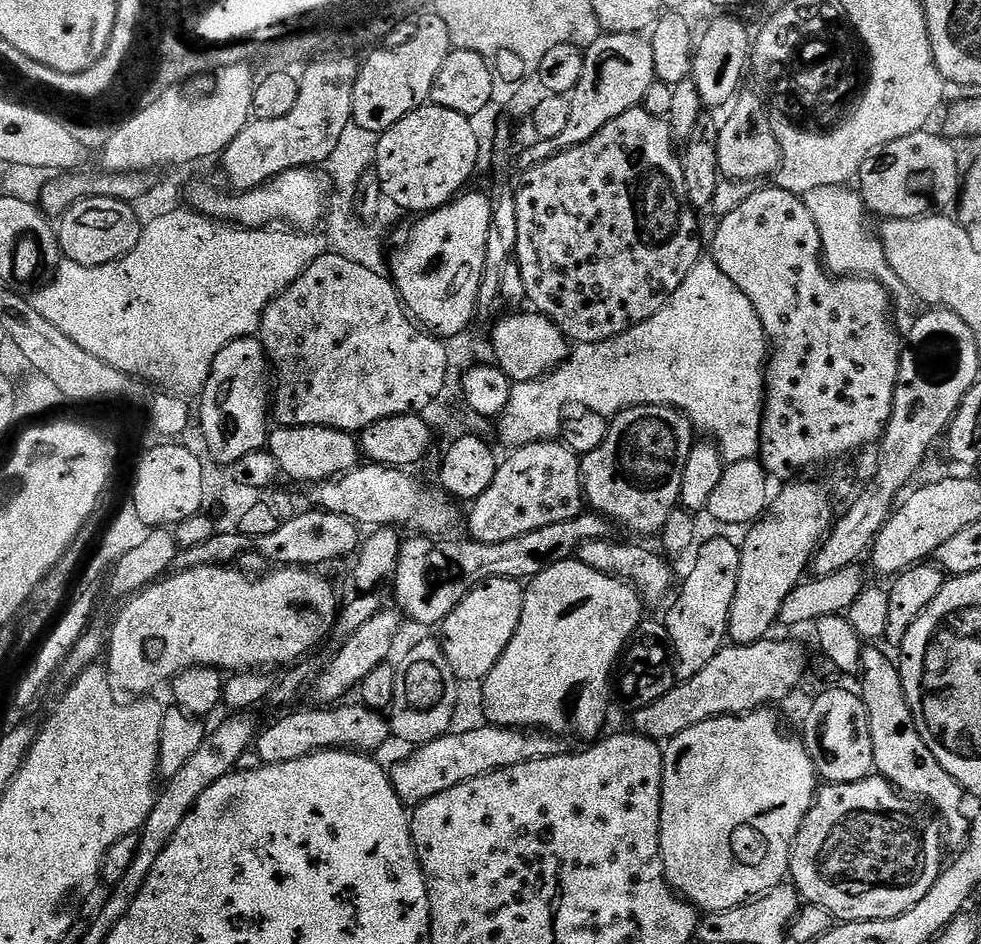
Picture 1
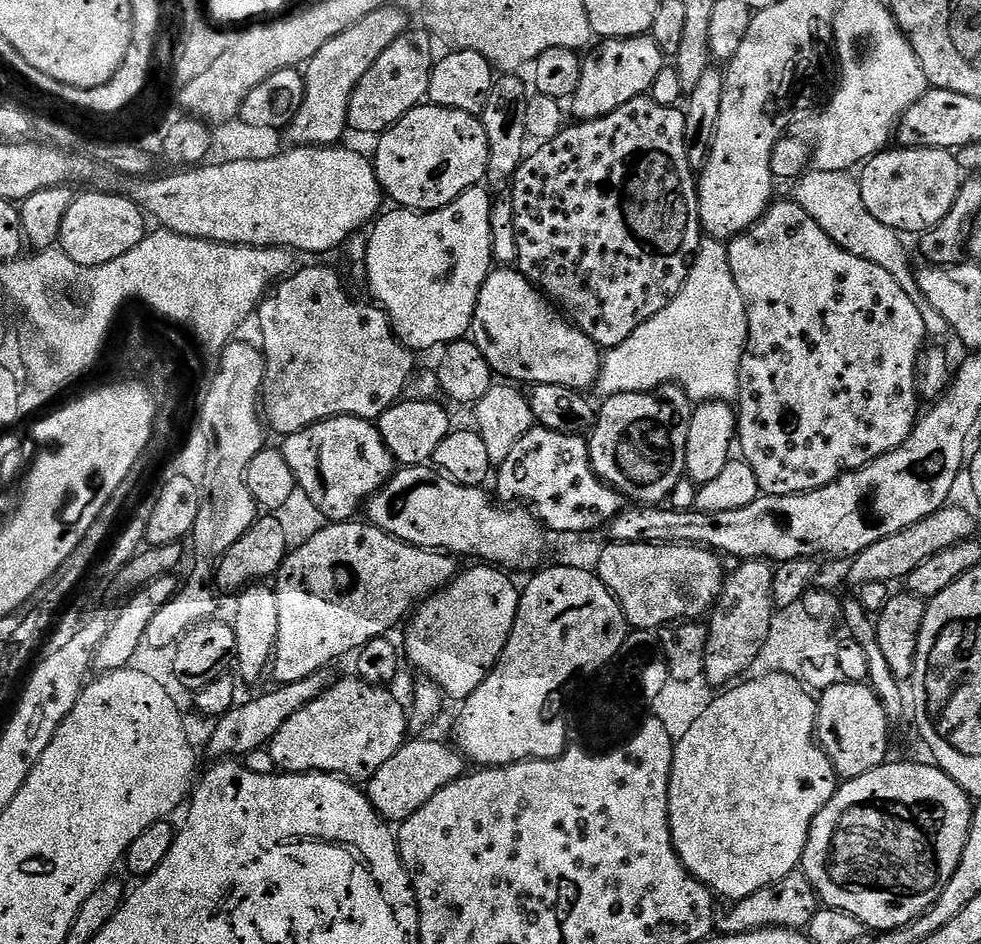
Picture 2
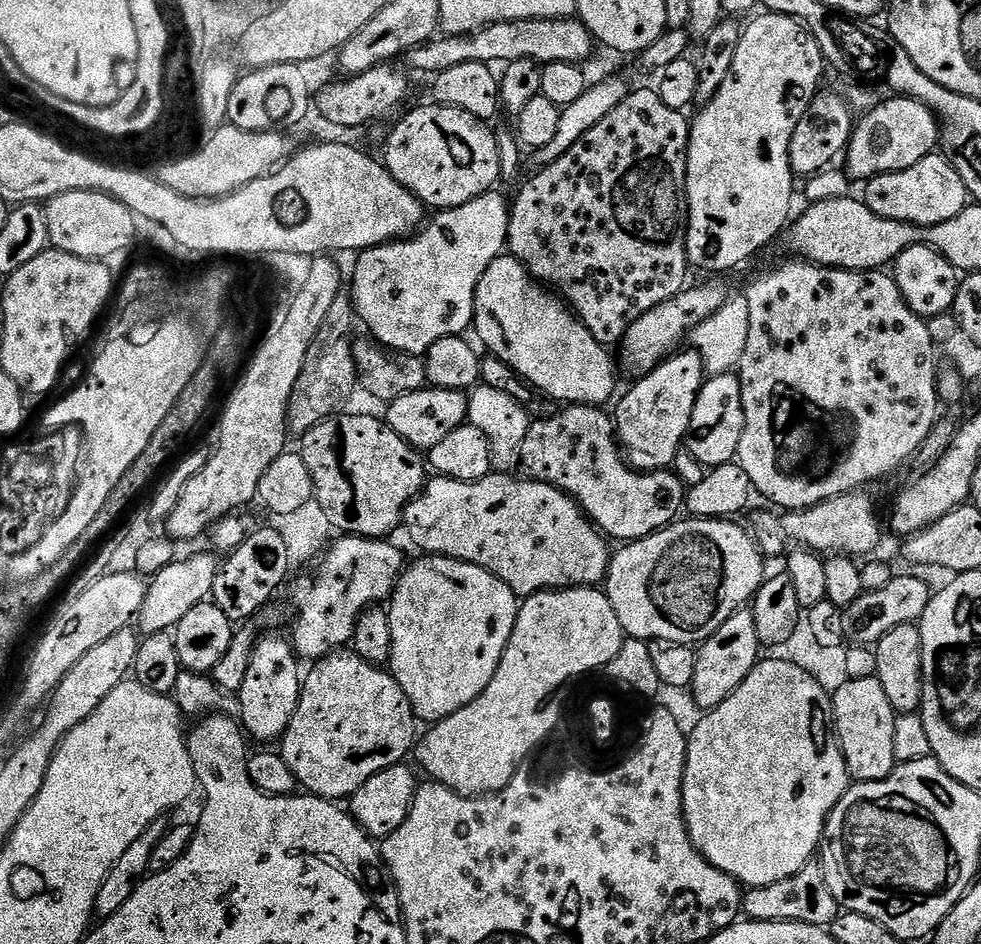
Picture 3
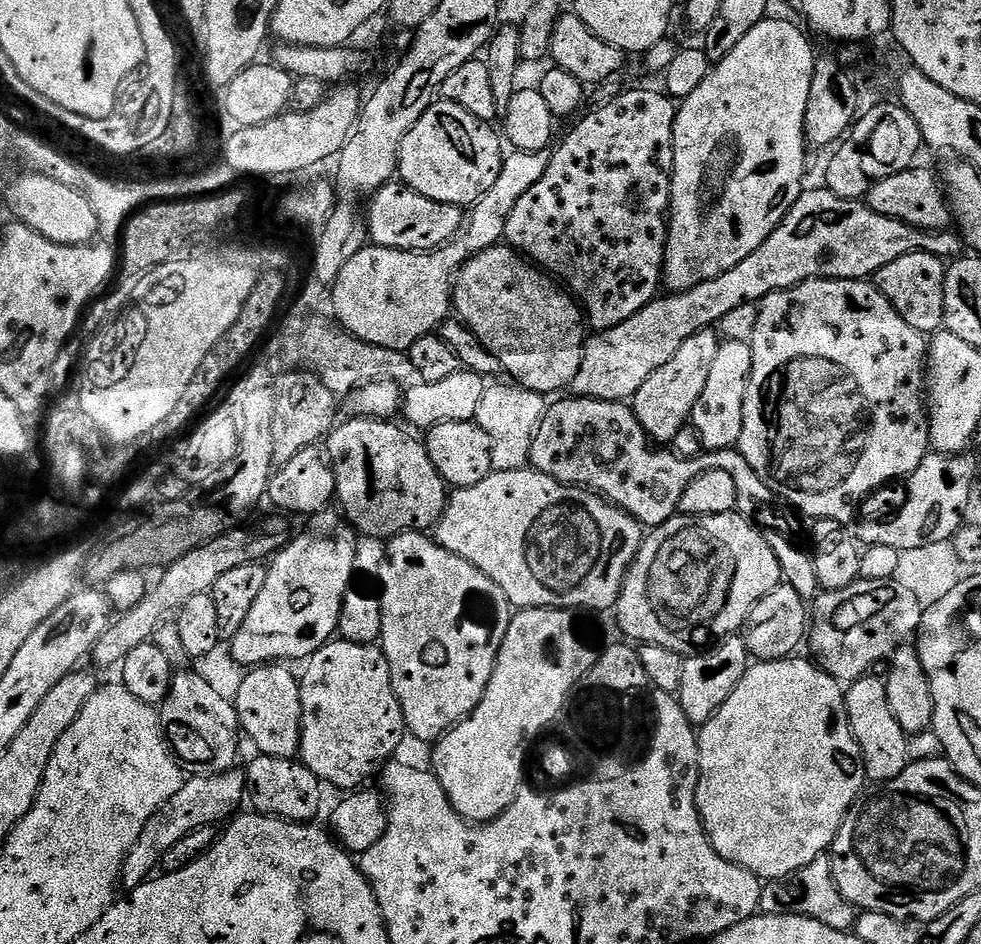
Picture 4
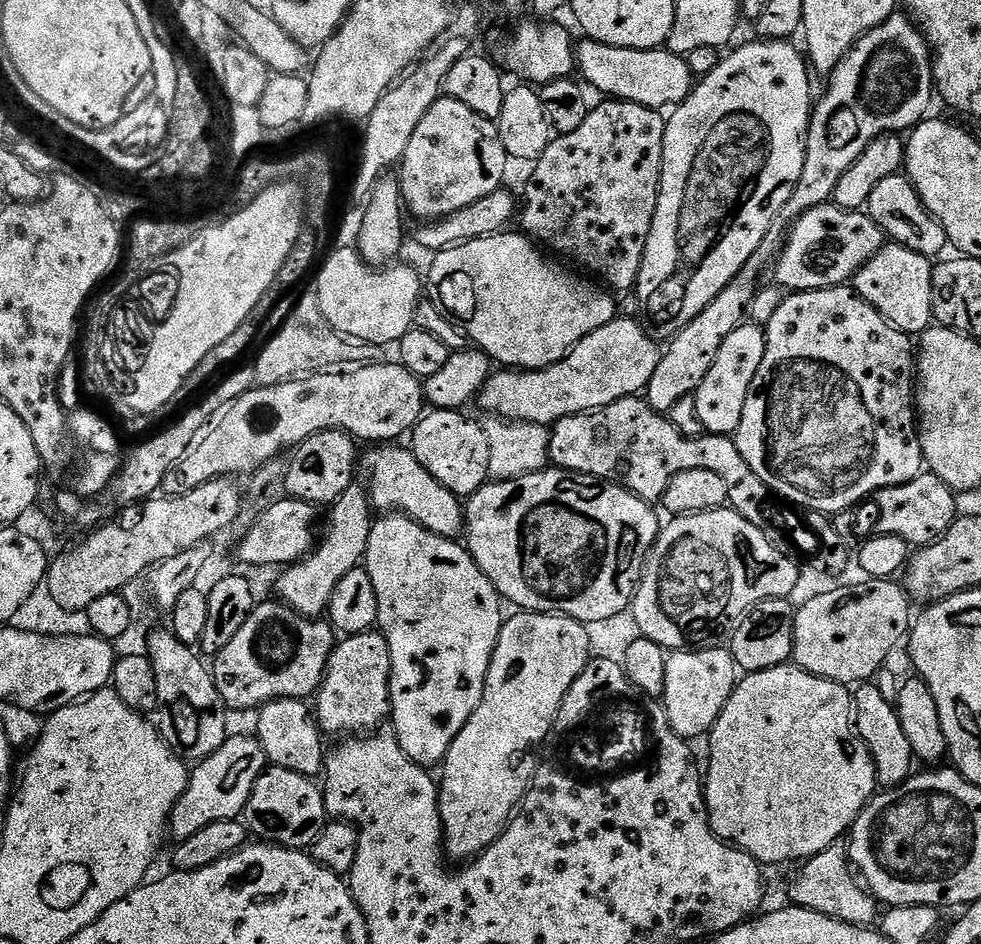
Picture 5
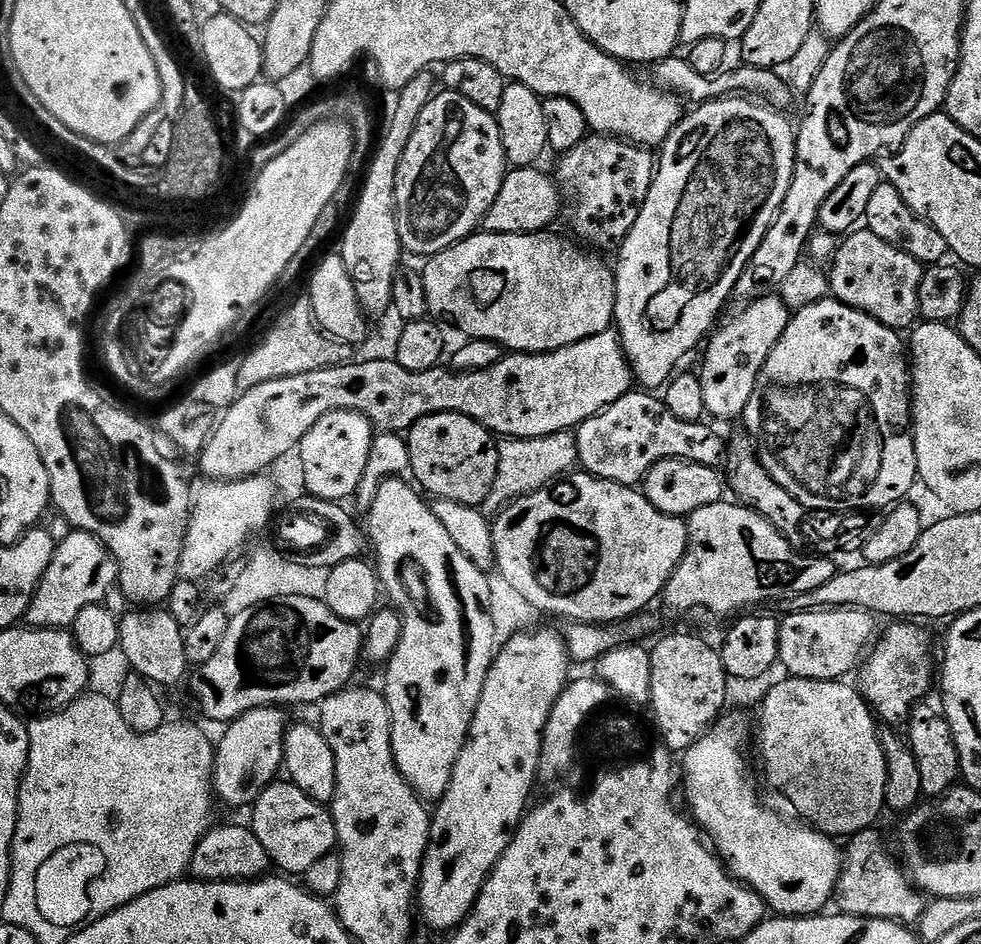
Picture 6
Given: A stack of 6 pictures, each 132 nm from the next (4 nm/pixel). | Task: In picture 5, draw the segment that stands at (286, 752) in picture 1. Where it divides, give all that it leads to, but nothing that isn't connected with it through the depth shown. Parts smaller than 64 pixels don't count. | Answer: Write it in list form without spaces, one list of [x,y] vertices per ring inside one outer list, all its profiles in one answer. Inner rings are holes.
[[[369,630],[359,632],[357,636],[344,636],[332,649],[320,689],[314,696],[314,715],[320,731],[328,738],[330,736],[356,738],[361,734],[371,734],[389,719],[391,706],[392,663],[390,662],[390,646],[383,632]]]

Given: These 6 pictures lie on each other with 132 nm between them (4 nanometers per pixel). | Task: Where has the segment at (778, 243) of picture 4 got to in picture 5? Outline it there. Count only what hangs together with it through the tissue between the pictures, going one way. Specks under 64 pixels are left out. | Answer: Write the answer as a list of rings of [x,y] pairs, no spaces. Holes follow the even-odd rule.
[[[834,202],[814,206],[814,210],[806,210],[806,214],[799,216],[787,229],[784,249],[774,265],[775,283],[783,286],[789,293],[817,292],[823,288],[847,285],[856,271],[866,266],[866,262],[870,262],[870,258],[874,258],[874,254],[878,254],[878,250],[883,248],[885,243],[884,231],[868,217],[867,211],[851,212],[838,207]],[[617,318],[582,338],[567,356],[550,366],[533,372],[500,370],[489,376],[478,405],[492,418],[551,426],[567,416],[596,412],[627,396],[640,396],[654,375],[661,351],[642,325]]]

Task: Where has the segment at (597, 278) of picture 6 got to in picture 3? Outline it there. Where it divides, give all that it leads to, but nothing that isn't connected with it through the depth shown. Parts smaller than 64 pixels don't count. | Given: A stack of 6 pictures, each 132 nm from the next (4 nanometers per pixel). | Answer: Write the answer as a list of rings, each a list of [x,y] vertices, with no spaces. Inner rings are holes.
[[[502,254],[494,262],[490,262],[490,266],[486,270],[486,274],[482,274],[482,282],[478,282],[478,290],[476,291],[476,315],[474,317],[474,332],[480,335],[482,343],[488,347],[487,351],[503,362],[505,369],[517,372],[521,381],[527,382],[537,392],[548,397],[549,400],[557,402],[567,402],[569,405],[574,404],[591,404],[593,406],[607,405],[607,400],[611,398],[612,391],[616,388],[616,368],[618,372],[618,364],[612,361],[612,356],[607,347],[598,343],[594,338],[594,334],[590,334],[590,330],[586,330],[586,326],[581,320],[576,319],[575,315],[547,287],[541,286],[537,281],[532,279],[532,275],[520,265],[520,261],[511,254]]]

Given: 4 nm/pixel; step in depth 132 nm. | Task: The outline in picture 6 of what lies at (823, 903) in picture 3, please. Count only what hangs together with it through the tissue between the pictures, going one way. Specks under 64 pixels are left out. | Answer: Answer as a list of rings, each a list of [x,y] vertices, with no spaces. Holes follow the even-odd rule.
[[[870,827],[847,837],[834,904],[840,907],[837,909],[843,915],[871,920],[896,921],[899,916],[920,916],[926,903],[925,897],[913,888],[897,857],[890,851],[889,845],[888,848],[884,845],[883,838],[876,831],[875,827]]]

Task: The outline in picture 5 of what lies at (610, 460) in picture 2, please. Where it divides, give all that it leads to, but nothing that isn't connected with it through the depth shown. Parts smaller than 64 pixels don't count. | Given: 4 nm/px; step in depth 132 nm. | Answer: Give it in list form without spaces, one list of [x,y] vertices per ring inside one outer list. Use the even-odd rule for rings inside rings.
[[[894,14],[882,26],[874,26],[838,62],[831,76],[827,77],[828,89],[824,97],[815,101],[812,119],[804,142],[804,165],[802,178],[790,194],[790,202],[780,212],[780,218],[773,220],[766,238],[758,242],[758,250],[750,254],[746,266],[732,279],[681,332],[667,341],[661,351],[660,361],[646,389],[648,405],[655,412],[668,414],[682,398],[695,394],[702,386],[702,378],[710,374],[722,342],[739,324],[745,323],[748,307],[762,287],[760,279],[764,271],[771,269],[780,252],[784,249],[786,226],[791,226],[806,210],[822,206],[832,200],[838,186],[838,178],[858,162],[858,158],[880,136],[904,134],[916,127],[929,115],[928,107],[934,100],[932,78],[932,49],[929,48],[923,32],[901,14]]]

